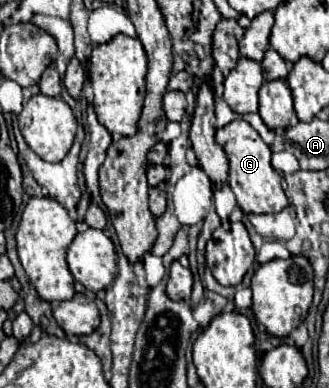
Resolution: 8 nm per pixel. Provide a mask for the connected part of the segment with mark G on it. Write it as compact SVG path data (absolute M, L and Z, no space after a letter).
M231 121L217 129L215 141L229 157L229 187L233 189L243 213L279 213L289 205L281 187L281 175L271 165L271 149L249 123Z

